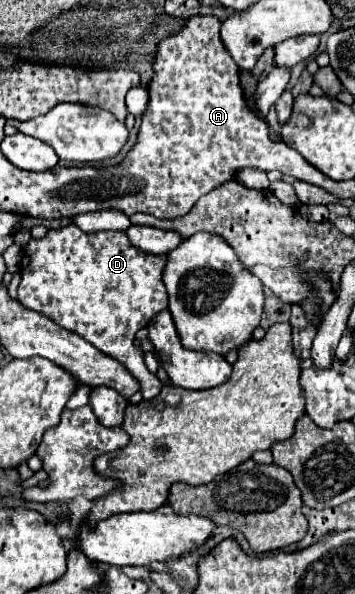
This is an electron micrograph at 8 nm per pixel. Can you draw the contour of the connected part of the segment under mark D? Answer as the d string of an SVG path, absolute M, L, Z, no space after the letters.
M74 224L48 230L44 238L30 238L22 252L20 262L20 286L18 286L18 300L46 318L54 320L58 326L68 328L70 332L82 336L100 352L116 358L122 362L138 380L142 380L142 396L144 400L152 400L160 394L162 382L156 374L150 374L140 348L134 346L134 336L140 328L144 328L158 312L168 308L168 294L162 282L162 272L166 268L164 254L146 254L134 244L130 244L126 232L92 232L86 234L78 230Z

